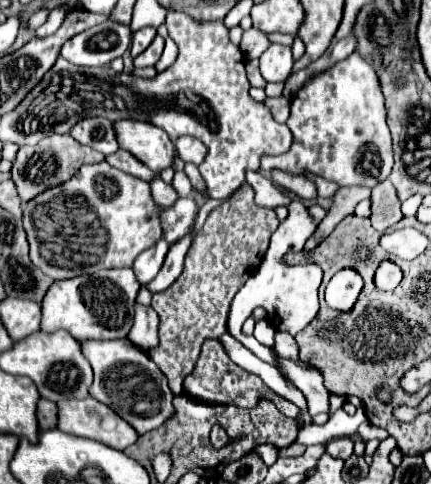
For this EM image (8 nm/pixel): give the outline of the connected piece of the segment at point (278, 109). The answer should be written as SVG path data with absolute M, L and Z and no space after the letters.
M283 95L273 97L273 99L265 99L265 105L273 113L273 117L279 119L279 123L285 123L289 119L289 99L285 99Z

